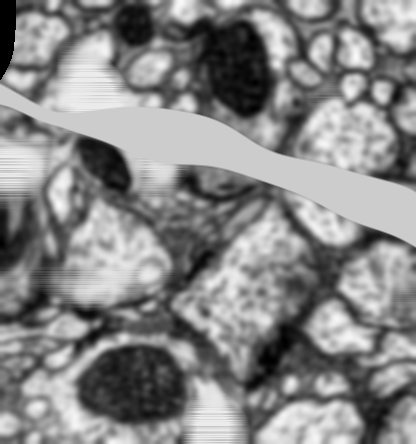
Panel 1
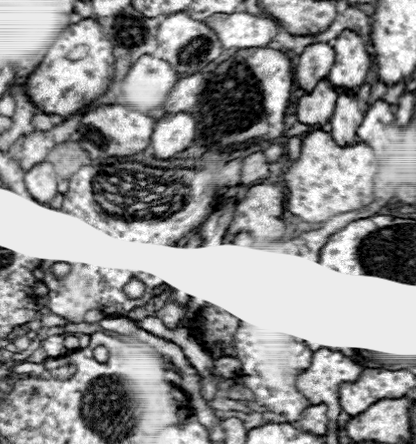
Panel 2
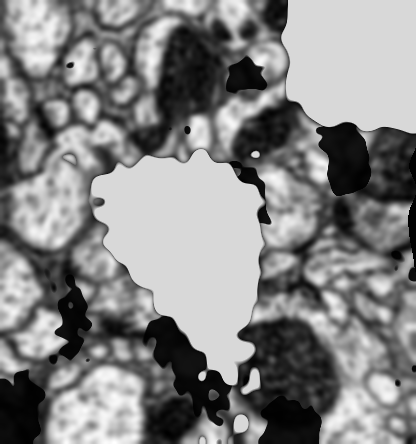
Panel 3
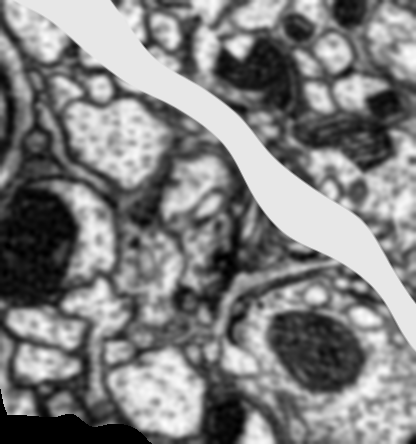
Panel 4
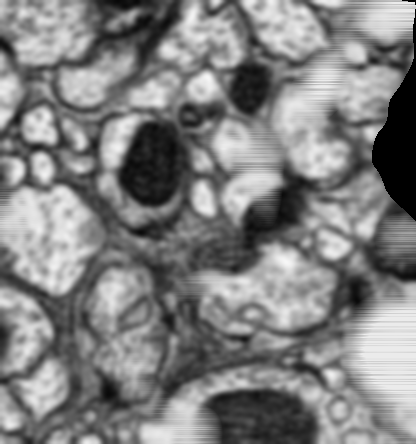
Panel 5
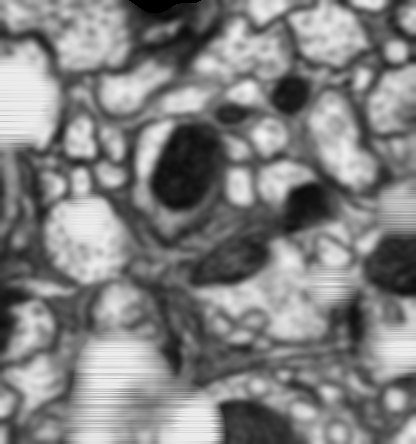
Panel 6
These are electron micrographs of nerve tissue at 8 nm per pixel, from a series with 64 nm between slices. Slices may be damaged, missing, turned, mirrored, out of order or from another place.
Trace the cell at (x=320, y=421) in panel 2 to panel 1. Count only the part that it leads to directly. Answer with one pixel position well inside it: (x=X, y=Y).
(x=328, y=384)

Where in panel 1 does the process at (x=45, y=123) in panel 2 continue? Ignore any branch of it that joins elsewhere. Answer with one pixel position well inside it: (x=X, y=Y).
(x=37, y=138)

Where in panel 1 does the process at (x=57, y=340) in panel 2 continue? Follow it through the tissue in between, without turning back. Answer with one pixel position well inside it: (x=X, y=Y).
(x=58, y=358)

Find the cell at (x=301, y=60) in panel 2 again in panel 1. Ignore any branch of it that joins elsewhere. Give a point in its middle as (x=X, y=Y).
(x=319, y=54)

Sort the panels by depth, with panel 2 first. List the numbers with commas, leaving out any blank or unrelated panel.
2, 4, 6, 5, 3, 1

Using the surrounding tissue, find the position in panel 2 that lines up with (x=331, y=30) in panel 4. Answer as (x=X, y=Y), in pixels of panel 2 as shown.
(x=147, y=56)

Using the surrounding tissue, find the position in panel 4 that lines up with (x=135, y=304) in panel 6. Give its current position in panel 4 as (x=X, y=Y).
(x=220, y=189)

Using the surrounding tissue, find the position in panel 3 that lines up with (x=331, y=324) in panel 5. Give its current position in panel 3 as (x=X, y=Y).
(x=319, y=242)

